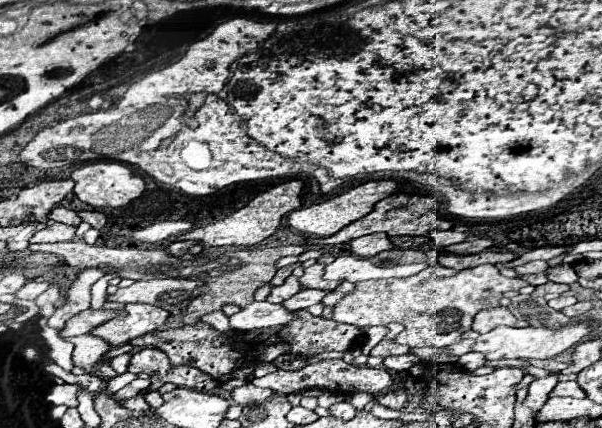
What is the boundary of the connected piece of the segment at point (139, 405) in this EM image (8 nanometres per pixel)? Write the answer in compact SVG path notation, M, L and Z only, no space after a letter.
M141 395L134 396L126 400L126 402L122 402L122 406L134 411L147 411L151 408L144 396Z

